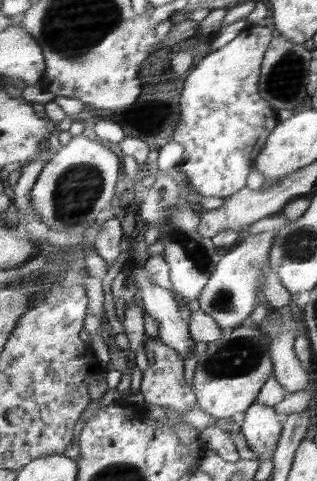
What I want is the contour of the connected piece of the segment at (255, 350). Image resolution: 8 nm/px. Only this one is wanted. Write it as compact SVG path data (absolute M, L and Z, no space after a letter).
M247 322L239 328L225 329L222 339L209 344L206 352L198 357L193 388L206 413L230 421L244 416L259 401L263 387L274 373L271 337L263 331L263 325Z

